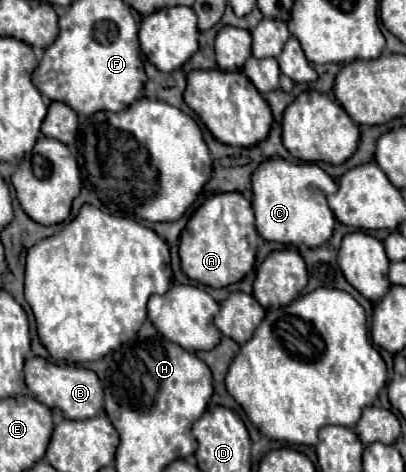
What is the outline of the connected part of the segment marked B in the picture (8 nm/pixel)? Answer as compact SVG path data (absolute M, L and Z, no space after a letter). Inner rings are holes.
M33 357L25 361L25 383L33 397L47 405L49 409L59 409L65 419L91 419L103 411L103 389L99 377L83 367L75 365L55 365L43 357Z

